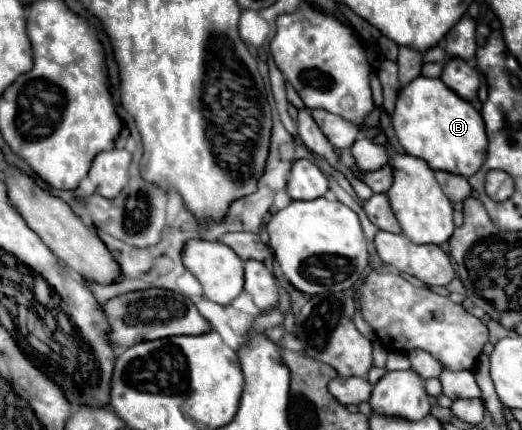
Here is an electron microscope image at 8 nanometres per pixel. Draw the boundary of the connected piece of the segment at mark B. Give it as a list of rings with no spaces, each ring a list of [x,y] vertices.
[[[420,75],[410,85],[402,87],[396,99],[392,127],[404,151],[426,159],[434,171],[472,177],[486,159],[488,137],[482,115],[470,101],[450,91],[450,87],[446,87],[440,79],[428,79]]]

